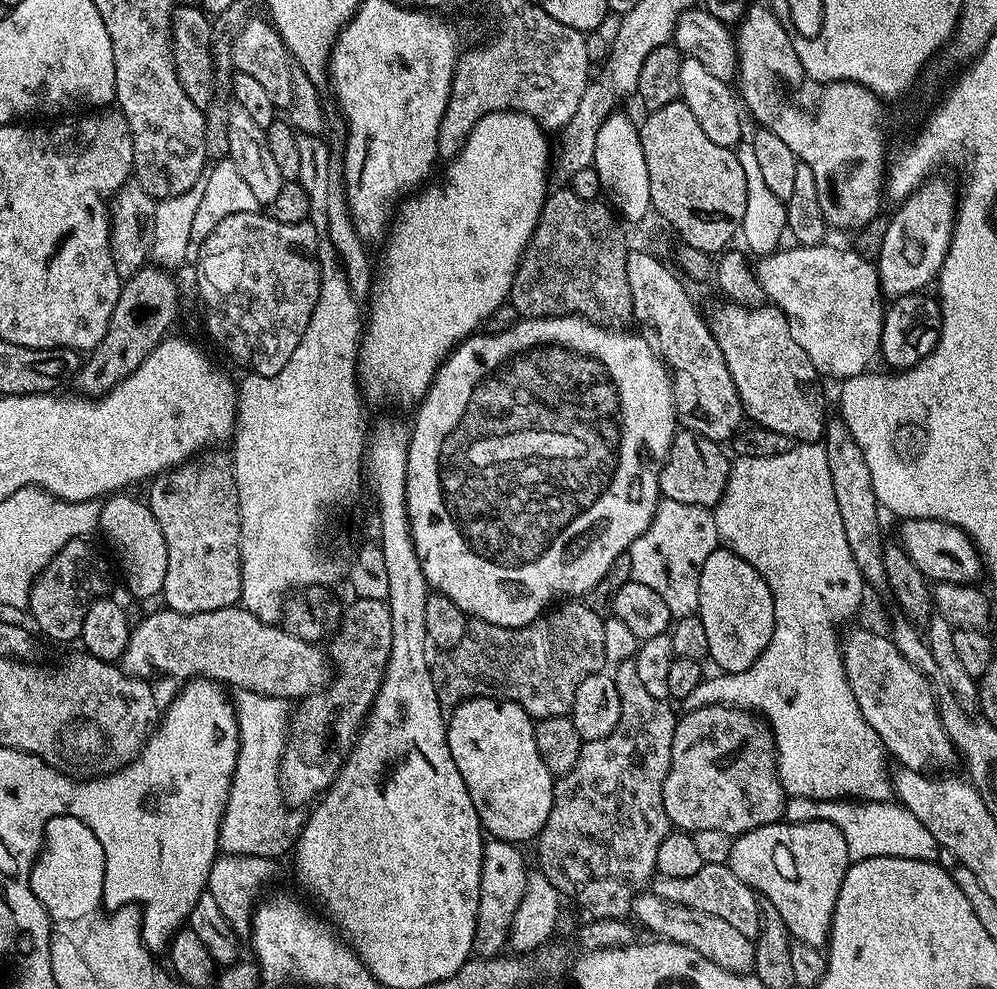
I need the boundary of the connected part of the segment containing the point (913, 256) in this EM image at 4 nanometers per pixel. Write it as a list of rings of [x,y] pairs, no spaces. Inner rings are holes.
[[[936,179],[925,180],[916,191],[911,192],[884,228],[880,253],[874,256],[874,263],[880,276],[880,291],[885,297],[923,293],[927,289],[924,287],[940,275],[940,267],[948,253],[956,225],[958,192],[946,181]]]

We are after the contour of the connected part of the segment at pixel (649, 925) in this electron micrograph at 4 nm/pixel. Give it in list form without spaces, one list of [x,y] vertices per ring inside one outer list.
[[[644,890],[633,898],[630,916],[637,925],[640,923],[646,931],[653,932],[653,937],[669,940],[678,946],[690,946],[690,950],[702,954],[702,958],[710,958],[710,962],[714,962],[714,966],[722,966],[722,970],[752,972],[753,941],[715,914],[702,914],[702,910],[690,910],[690,906],[666,902],[651,890]]]

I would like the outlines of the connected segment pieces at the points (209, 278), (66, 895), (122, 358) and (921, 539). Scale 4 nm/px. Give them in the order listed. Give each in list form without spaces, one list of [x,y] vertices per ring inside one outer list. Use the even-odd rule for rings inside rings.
[[[263,211],[239,212],[230,214],[210,230],[210,234],[204,239],[200,252],[200,292],[204,295],[204,308],[208,313],[204,316],[204,324],[208,327],[208,332],[237,360],[240,364],[249,364],[251,371],[258,376],[273,376],[290,362],[290,354],[298,350],[298,342],[302,342],[302,334],[306,334],[306,326],[310,322],[310,314],[314,314],[314,306],[318,302],[320,293],[320,263],[316,260],[316,250],[318,247],[318,235],[316,236],[315,223],[303,220],[297,224],[287,224],[278,222]]]
[[[72,815],[48,819],[43,836],[41,852],[31,868],[31,892],[51,921],[81,923],[99,911],[103,901],[105,855],[102,844],[84,822]]]
[[[145,266],[121,283],[118,302],[114,306],[114,314],[110,314],[108,333],[104,335],[102,342],[98,342],[98,346],[92,349],[90,355],[83,361],[78,373],[79,391],[83,395],[89,398],[103,396],[105,392],[118,386],[160,345],[160,341],[169,335],[170,329],[168,327],[175,322],[176,315],[180,312],[180,288],[172,276],[175,275],[167,268]]]
[[[904,520],[901,525],[898,543],[925,580],[936,584],[972,584],[979,572],[981,575],[980,553],[967,532],[941,520]]]

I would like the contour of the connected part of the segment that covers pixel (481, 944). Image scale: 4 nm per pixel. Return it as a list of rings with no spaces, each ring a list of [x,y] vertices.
[[[495,838],[485,841],[482,858],[482,882],[478,894],[478,918],[472,947],[477,957],[498,956],[505,951],[508,931],[514,922],[514,914],[522,902],[526,882],[530,875],[526,870],[522,851],[517,845]]]

